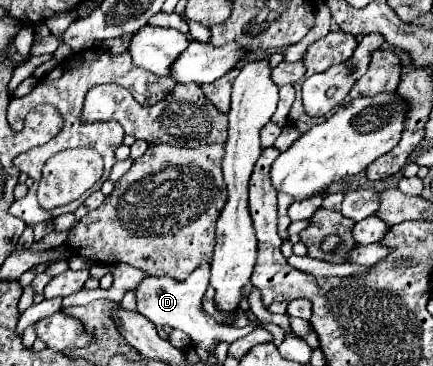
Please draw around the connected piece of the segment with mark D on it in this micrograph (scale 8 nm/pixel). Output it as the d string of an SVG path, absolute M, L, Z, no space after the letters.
M200 266L196 272L192 272L186 280L178 282L172 278L152 278L146 276L136 288L136 310L146 316L150 322L154 322L156 326L174 326L176 330L186 332L192 338L192 344L196 348L204 348L208 350L210 346L218 344L218 342L228 342L232 344L234 340L238 340L240 336L246 336L248 332L252 332L256 328L256 324L248 324L246 328L234 328L234 326L224 326L218 324L204 308L202 308L202 298L204 292L208 288L208 280L210 280L210 266Z

